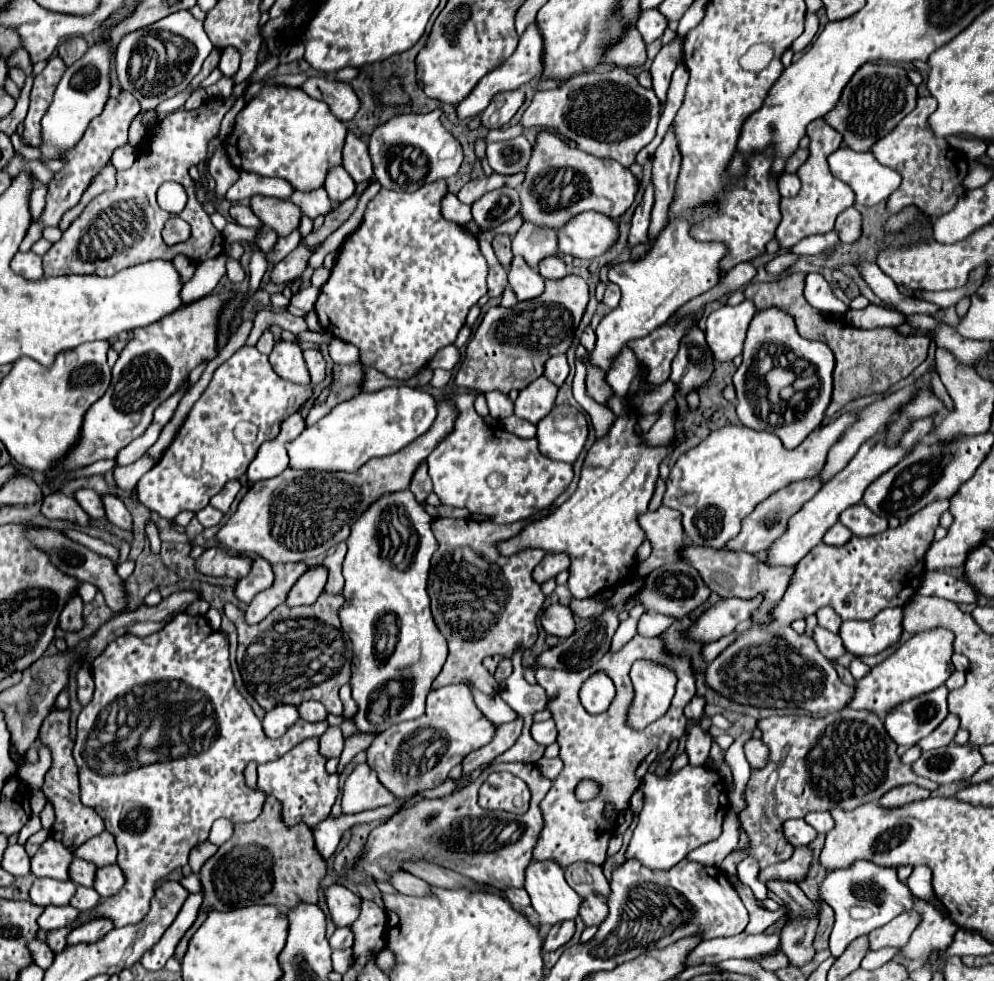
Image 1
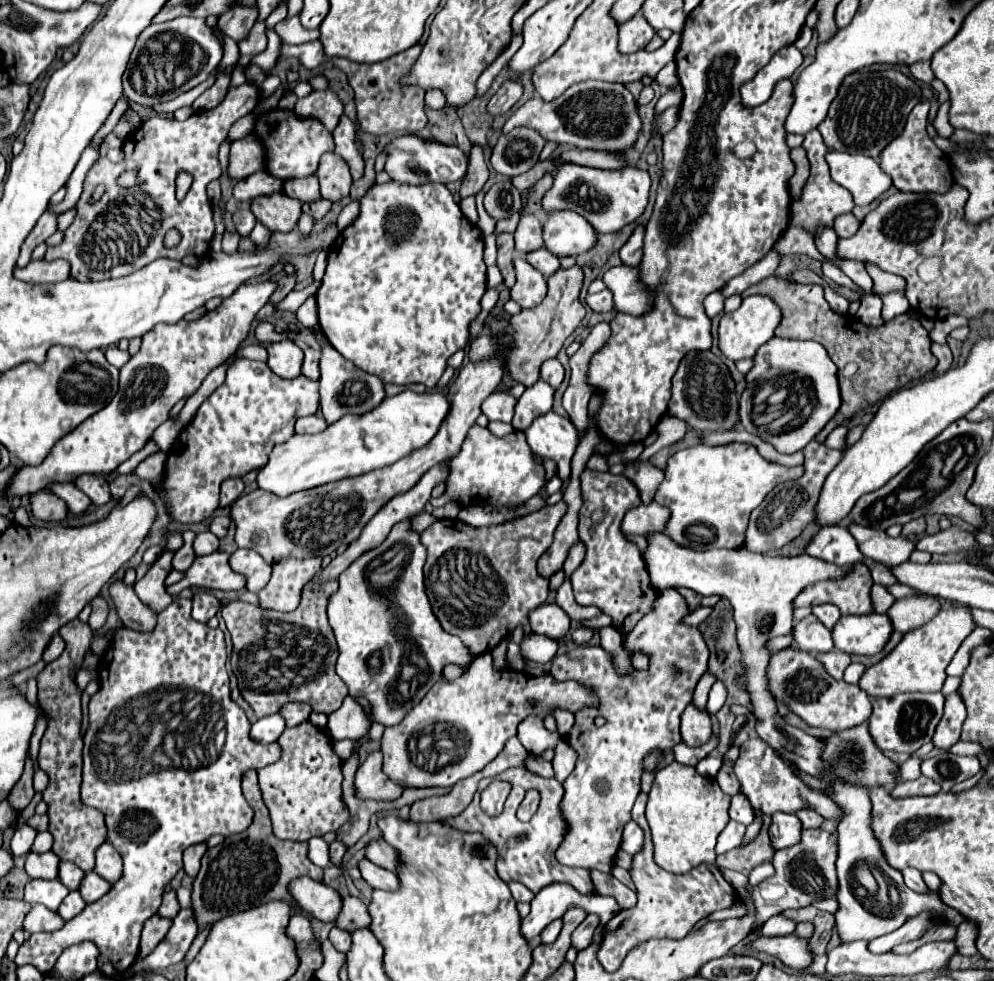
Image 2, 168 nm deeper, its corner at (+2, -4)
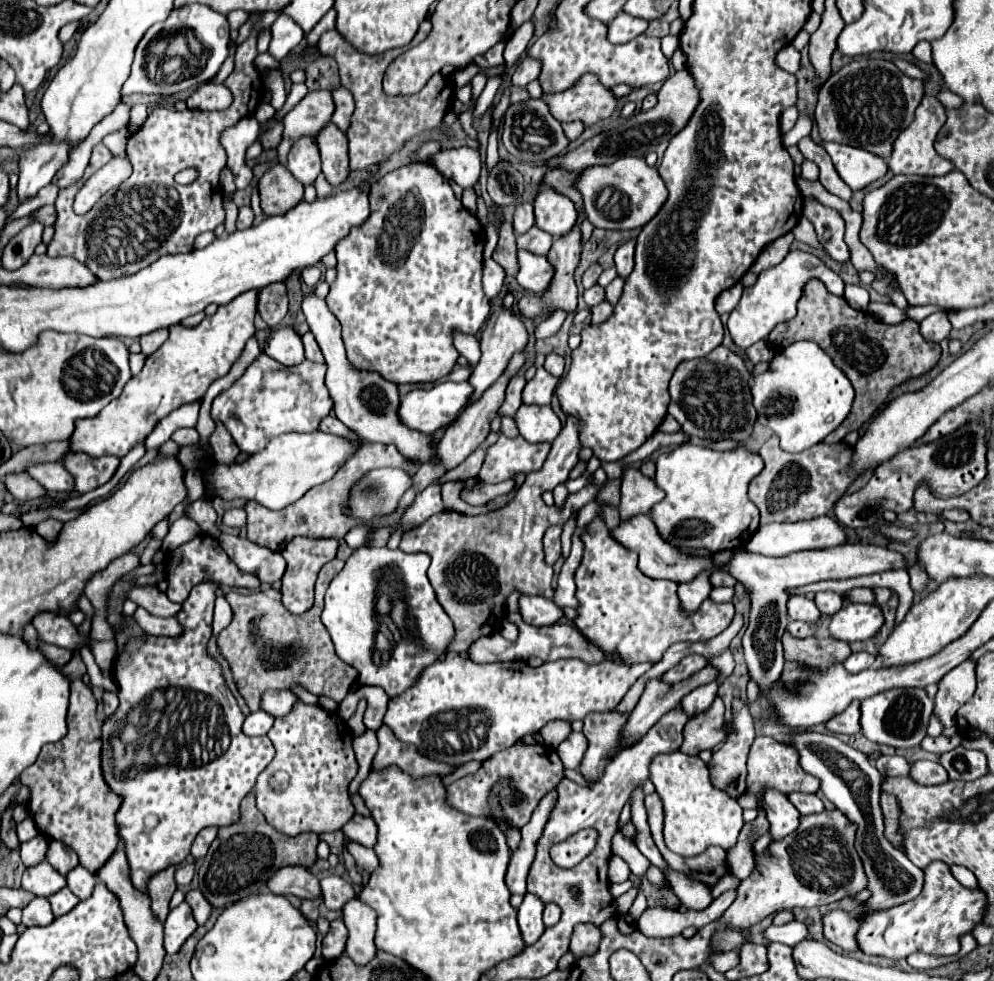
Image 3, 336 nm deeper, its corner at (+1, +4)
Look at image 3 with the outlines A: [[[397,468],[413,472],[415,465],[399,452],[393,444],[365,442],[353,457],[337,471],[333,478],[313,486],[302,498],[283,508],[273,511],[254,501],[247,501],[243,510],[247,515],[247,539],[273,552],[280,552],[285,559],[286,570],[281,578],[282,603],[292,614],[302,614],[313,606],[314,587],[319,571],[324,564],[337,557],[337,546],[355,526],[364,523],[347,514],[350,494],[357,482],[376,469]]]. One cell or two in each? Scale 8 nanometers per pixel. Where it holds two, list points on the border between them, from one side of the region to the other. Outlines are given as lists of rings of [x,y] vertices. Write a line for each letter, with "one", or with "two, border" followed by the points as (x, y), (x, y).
A: two, border (339, 543), (334, 538), (312, 538), (297, 535), (281, 552)

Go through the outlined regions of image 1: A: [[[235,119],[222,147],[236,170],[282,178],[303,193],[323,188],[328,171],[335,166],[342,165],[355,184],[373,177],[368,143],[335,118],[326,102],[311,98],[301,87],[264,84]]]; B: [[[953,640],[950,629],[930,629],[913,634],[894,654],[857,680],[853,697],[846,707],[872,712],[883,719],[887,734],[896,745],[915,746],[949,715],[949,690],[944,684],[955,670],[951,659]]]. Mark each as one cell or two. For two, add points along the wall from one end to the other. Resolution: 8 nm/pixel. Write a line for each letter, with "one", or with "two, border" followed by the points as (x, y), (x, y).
A: two, border (349, 130), (342, 146), (341, 164)
B: two, border (943, 685), (939, 685), (930, 691), (901, 702), (882, 718)

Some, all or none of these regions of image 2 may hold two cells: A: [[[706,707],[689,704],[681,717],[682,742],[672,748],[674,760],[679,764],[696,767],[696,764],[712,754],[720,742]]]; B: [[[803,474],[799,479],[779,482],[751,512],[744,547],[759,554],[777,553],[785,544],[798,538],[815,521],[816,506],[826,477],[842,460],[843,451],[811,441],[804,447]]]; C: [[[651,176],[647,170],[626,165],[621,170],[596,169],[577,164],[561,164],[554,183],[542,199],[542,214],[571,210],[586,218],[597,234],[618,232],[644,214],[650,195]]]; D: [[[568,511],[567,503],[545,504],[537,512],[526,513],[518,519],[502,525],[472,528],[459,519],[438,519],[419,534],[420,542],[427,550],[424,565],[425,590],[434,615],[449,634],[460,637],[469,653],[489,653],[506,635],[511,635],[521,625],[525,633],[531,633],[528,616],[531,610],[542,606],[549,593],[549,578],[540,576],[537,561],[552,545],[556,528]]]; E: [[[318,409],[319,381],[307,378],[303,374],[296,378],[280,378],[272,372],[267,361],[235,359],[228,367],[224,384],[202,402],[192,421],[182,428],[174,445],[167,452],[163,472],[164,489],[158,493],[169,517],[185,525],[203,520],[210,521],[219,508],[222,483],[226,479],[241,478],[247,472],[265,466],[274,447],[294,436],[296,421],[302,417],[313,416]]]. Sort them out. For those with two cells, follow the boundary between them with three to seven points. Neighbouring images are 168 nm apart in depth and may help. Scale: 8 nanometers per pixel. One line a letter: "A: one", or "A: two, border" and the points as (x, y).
A: two, border (715, 731), (706, 742), (699, 745), (688, 745), (682, 741)
B: one
C: one
D: one
E: one

